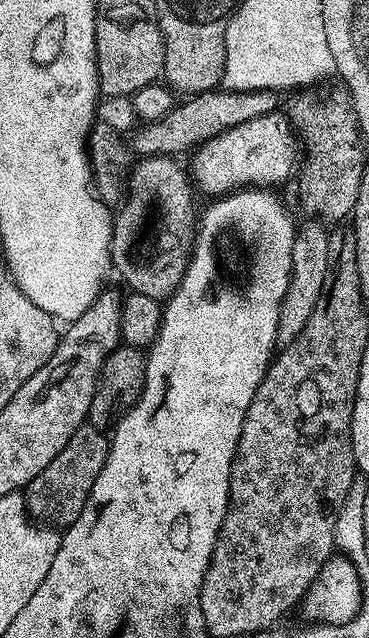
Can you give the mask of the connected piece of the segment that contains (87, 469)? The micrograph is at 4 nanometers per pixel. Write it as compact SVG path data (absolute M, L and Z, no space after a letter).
M90 423L73 431L73 439L65 443L57 459L53 459L53 463L49 463L49 467L45 467L41 475L37 475L27 484L25 500L28 510L40 522L52 527L73 524L89 499L89 491L93 491L93 483L97 483L97 475L101 475L101 467L105 467L108 448L108 434Z

